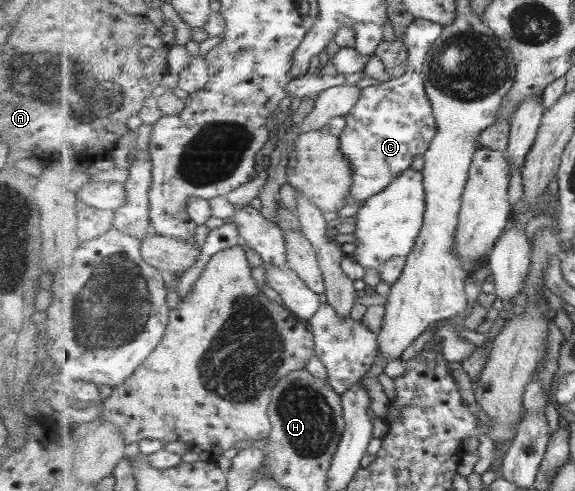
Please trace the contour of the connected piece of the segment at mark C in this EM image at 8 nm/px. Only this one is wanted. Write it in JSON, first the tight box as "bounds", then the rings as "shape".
{"bounds":[340,18,445,203],"shape":[[[415,18],[415,21],[408,27],[406,36],[402,39],[408,47],[409,69],[402,78],[394,78],[386,83],[372,85],[362,89],[362,98],[352,109],[352,112],[345,115],[346,126],[340,132],[341,149],[348,158],[352,167],[352,189],[349,195],[349,203],[356,200],[366,201],[370,197],[382,193],[402,173],[412,167],[412,161],[416,155],[425,154],[431,147],[431,141],[439,131],[438,122],[435,118],[435,111],[432,110],[432,101],[428,98],[427,87],[422,71],[424,70],[425,59],[432,50],[436,41],[443,35],[445,28],[442,25]]]}

